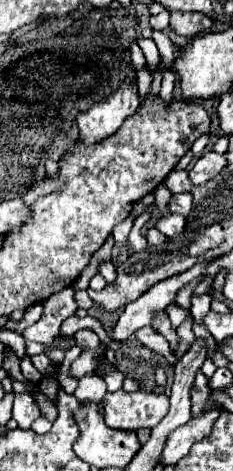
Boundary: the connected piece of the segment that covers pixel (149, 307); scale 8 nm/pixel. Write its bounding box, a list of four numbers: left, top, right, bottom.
[110,267,204,341]

